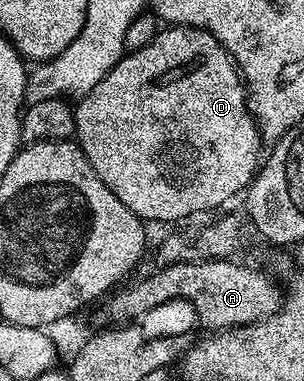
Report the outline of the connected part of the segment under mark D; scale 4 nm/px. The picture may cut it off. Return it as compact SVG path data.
M170 25L159 30L156 38L144 45L144 49L123 54L121 61L90 92L81 96L79 103L82 104L77 104L74 110L74 135L78 146L88 157L92 169L96 169L100 181L104 181L104 185L108 185L108 189L112 189L112 193L116 193L116 197L120 197L120 201L124 201L124 205L128 205L128 209L132 209L132 213L136 213L143 221L159 219L162 223L174 223L177 219L186 219L189 215L196 214L197 211L210 211L213 207L228 202L233 195L241 196L258 173L260 160L263 158L264 140L254 112L250 109L246 84L238 64L227 53L226 46L212 32L202 27Z

